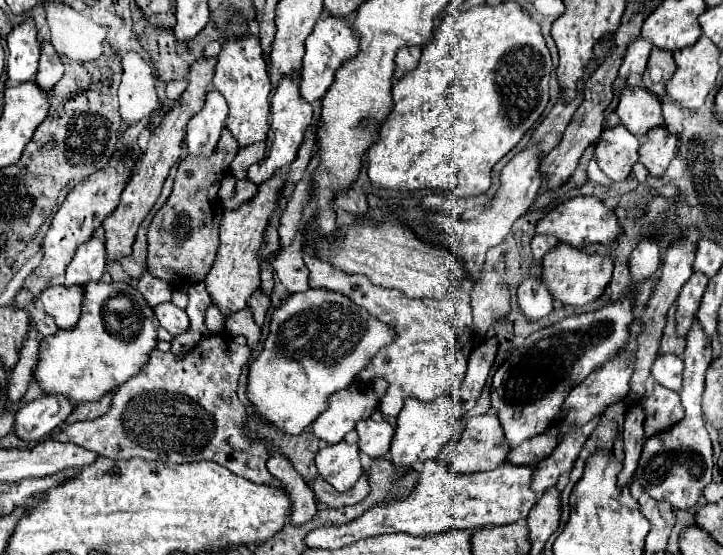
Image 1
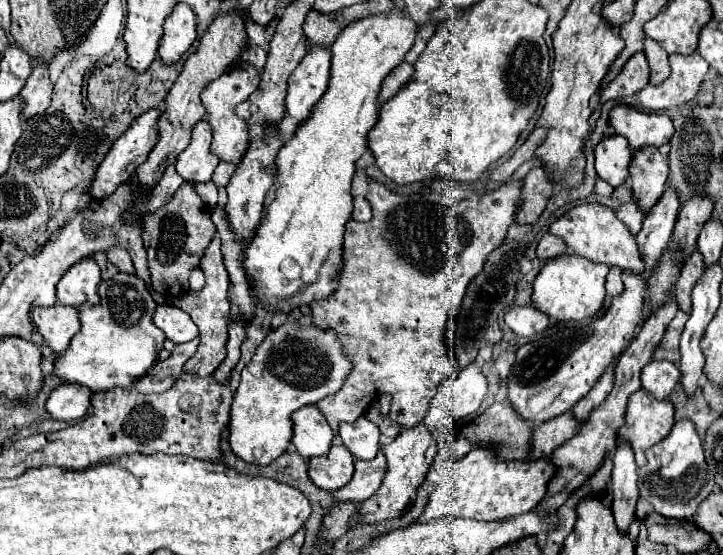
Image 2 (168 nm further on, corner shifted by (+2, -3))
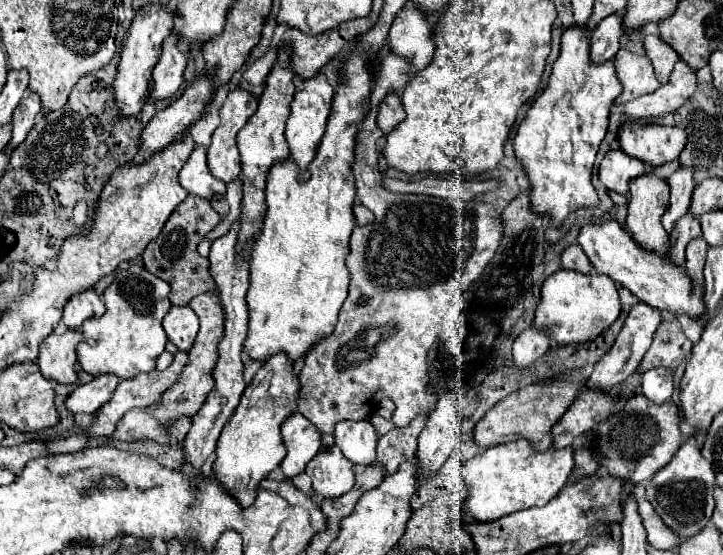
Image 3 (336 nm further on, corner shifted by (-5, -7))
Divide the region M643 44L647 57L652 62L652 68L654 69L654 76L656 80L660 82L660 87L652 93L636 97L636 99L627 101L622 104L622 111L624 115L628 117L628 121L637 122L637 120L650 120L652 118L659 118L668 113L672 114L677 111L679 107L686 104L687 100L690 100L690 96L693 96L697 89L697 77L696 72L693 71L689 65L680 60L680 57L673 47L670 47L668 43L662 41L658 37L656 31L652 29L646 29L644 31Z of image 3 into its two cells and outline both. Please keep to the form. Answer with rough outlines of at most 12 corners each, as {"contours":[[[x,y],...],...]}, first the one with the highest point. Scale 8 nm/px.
{"contours":[[[646,29],[645,56],[656,80],[666,84],[680,57],[673,47]],[[678,60],[666,84],[622,104],[628,121],[659,118],[685,105],[696,72]]]}

